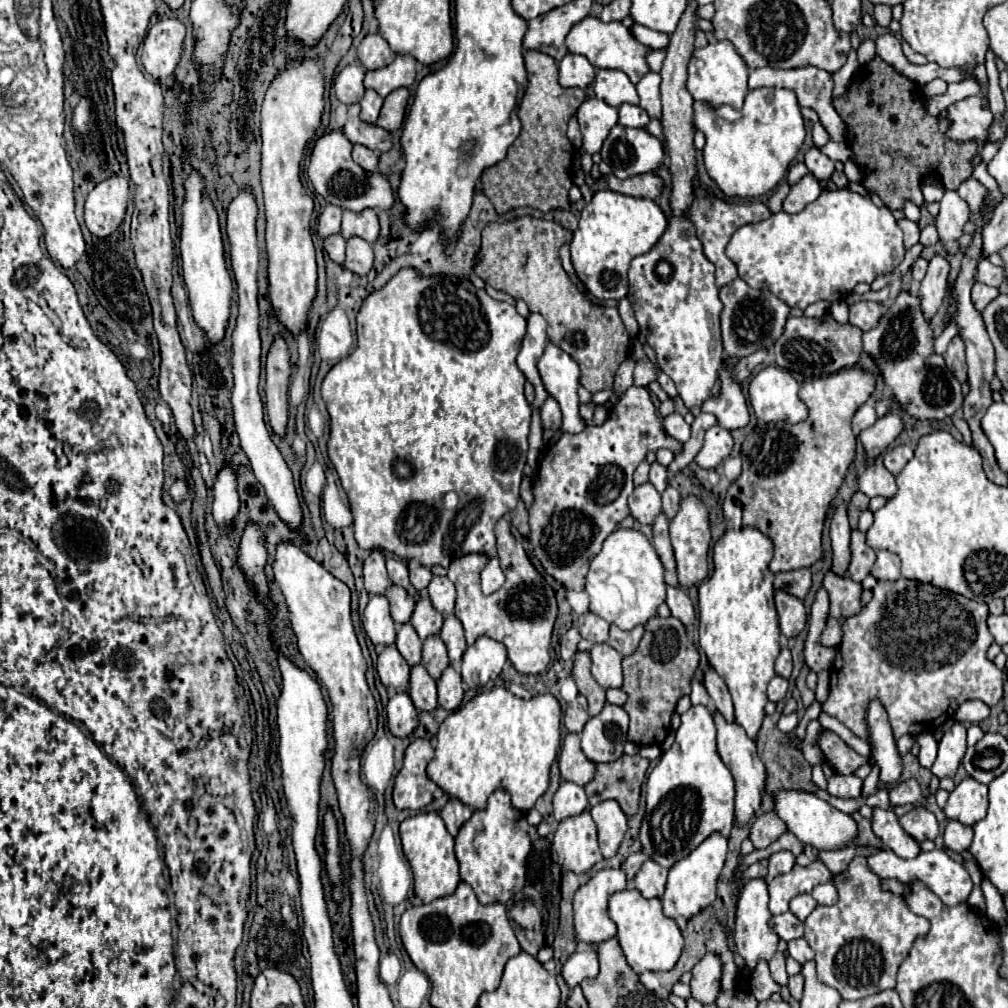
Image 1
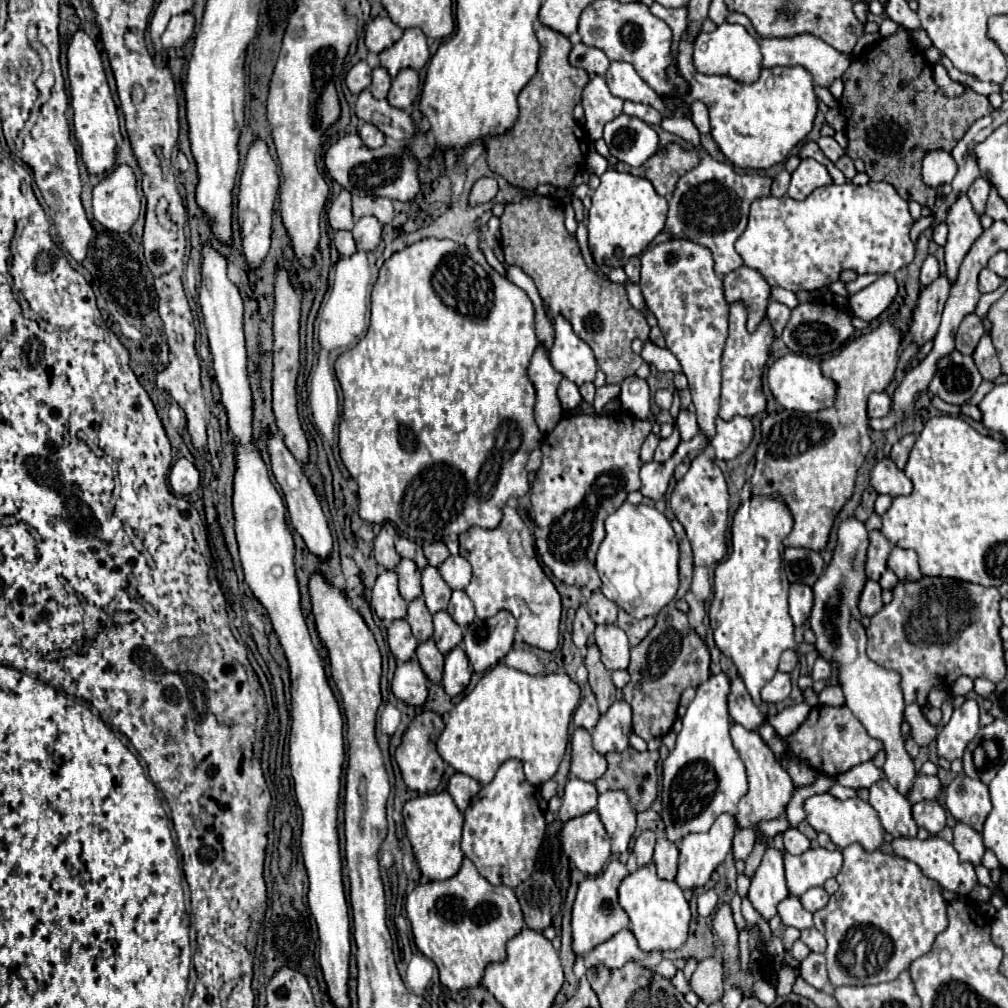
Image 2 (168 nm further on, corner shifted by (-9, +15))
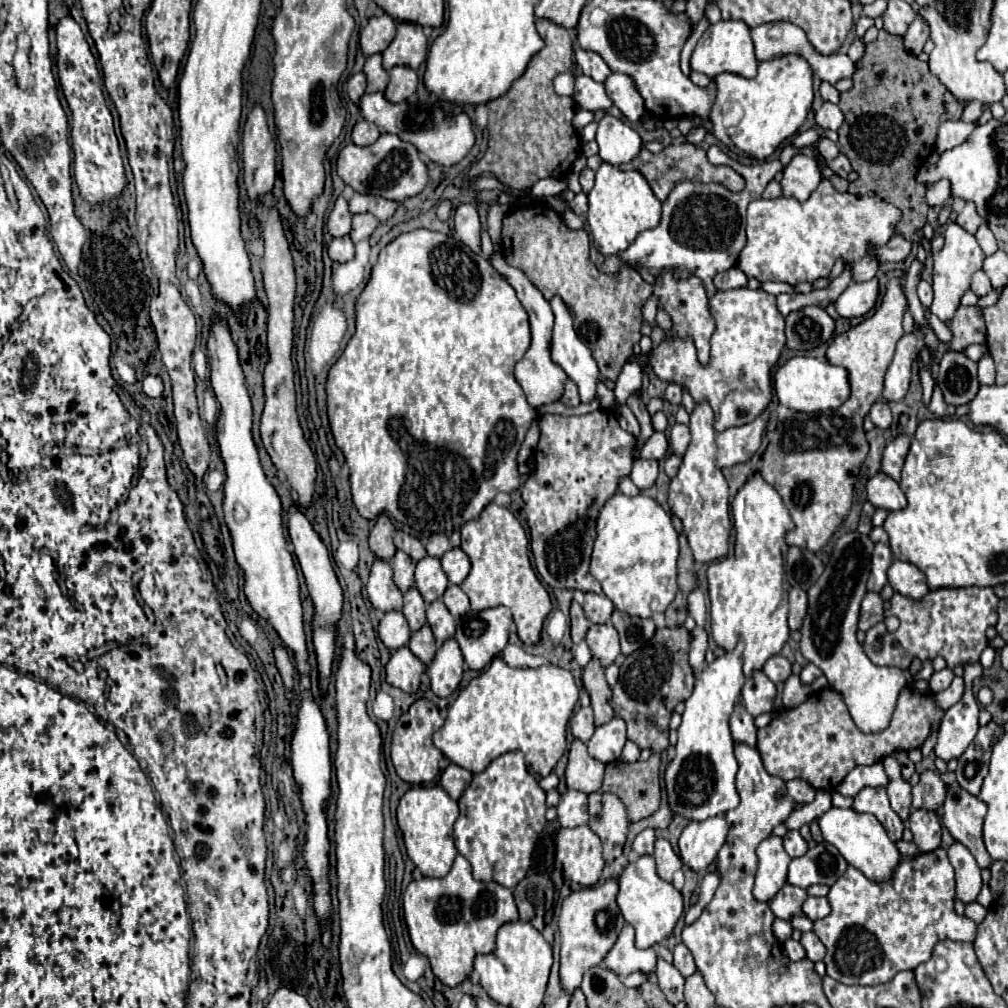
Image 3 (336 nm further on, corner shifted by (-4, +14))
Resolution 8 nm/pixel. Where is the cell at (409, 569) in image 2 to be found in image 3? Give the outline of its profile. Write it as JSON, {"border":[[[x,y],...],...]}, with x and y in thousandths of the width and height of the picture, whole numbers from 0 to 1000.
{"border":[[[394,546],[394,550],[388,554],[388,563],[392,567],[392,579],[398,587],[404,587],[408,581],[412,581],[412,558],[408,556],[406,550],[402,550],[400,546]]]}

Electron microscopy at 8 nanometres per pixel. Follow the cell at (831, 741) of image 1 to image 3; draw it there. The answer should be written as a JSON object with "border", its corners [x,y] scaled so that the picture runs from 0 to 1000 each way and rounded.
{"border":[[[898,681],[892,688],[884,718],[874,726],[858,728],[848,720],[834,688],[826,683],[816,683],[805,687],[803,692],[789,702],[767,704],[765,716],[751,726],[751,744],[765,770],[773,770],[779,776],[793,772],[803,776],[809,784],[826,786],[848,760],[874,756],[886,746],[914,742],[920,730],[932,722],[934,712],[936,704],[928,698],[924,688],[910,688]]]}

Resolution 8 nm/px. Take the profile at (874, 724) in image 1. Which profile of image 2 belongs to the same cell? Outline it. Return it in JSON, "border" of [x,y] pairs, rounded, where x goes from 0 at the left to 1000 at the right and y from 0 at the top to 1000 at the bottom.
{"border":[[[841,513],[831,523],[831,541],[827,553],[815,572],[810,576],[808,584],[808,602],[804,610],[806,626],[810,628],[810,642],[817,654],[833,658],[833,682],[839,691],[839,701],[849,709],[849,713],[861,723],[861,727],[877,737],[879,773],[899,789],[907,771],[907,755],[899,745],[899,731],[895,727],[897,717],[897,695],[893,684],[893,670],[889,666],[877,664],[859,650],[859,626],[853,618],[851,592],[855,588],[859,568],[857,553],[861,545],[861,527],[855,517]]]}

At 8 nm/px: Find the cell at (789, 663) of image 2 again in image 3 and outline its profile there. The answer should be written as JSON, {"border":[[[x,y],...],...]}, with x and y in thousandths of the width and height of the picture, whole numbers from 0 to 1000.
{"border":[[[775,649],[765,651],[765,653],[757,659],[757,669],[759,669],[765,677],[769,677],[769,679],[779,677],[779,675],[783,673],[783,669],[785,669],[785,659],[783,659],[783,655],[777,653]]]}

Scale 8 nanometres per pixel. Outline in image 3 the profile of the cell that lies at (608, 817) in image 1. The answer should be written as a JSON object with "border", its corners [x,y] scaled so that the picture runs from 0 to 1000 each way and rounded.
{"border":[[[588,786],[584,790],[584,821],[596,831],[600,855],[616,849],[624,821],[618,796],[610,788]]]}

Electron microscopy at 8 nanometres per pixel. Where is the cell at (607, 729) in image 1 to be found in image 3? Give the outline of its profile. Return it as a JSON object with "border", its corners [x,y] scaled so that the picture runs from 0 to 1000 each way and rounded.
{"border":[[[610,710],[606,716],[602,716],[590,724],[590,728],[582,740],[584,740],[584,748],[590,754],[594,754],[598,758],[606,758],[616,752],[616,744],[618,744],[620,736],[622,736],[620,716]]]}

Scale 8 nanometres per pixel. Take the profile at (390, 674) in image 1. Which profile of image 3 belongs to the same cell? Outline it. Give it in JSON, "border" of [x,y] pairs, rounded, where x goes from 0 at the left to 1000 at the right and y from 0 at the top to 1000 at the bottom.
{"border":[[[384,607],[378,617],[376,617],[376,633],[378,637],[386,643],[386,645],[394,645],[398,641],[402,641],[408,633],[408,625],[406,619],[400,611],[400,607]]]}

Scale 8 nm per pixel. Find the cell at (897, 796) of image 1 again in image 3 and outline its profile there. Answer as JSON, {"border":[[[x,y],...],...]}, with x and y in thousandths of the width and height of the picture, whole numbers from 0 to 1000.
{"border":[[[928,764],[914,766],[914,774],[910,780],[906,780],[906,802],[918,802],[918,804],[930,804],[936,800],[939,788],[938,776],[932,772]]]}

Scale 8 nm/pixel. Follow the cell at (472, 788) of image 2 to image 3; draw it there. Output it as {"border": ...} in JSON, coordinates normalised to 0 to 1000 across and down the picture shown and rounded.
{"border":[[[445,758],[439,768],[438,768],[438,780],[441,782],[441,786],[449,792],[449,794],[455,794],[455,790],[459,788],[459,784],[465,780],[469,768],[453,758]]]}

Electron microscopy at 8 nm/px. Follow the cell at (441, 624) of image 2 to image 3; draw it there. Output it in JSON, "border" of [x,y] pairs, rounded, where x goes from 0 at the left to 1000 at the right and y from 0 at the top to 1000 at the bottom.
{"border":[[[432,595],[424,601],[424,619],[432,629],[434,641],[438,641],[443,633],[451,629],[451,613],[438,595]]]}

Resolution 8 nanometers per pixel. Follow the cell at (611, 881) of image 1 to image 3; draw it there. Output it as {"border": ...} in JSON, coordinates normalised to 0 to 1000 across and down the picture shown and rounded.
{"border":[[[600,873],[598,877],[590,877],[586,881],[578,881],[572,885],[566,885],[557,899],[555,907],[555,925],[557,925],[557,980],[563,986],[568,986],[576,978],[578,966],[594,958],[602,944],[608,940],[620,913],[614,905],[614,899],[610,895],[612,889],[612,873]]]}

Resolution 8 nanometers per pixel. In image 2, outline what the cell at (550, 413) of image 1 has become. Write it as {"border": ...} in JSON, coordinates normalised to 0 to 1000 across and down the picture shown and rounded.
{"border":[[[562,374],[554,382],[554,396],[556,396],[560,408],[567,408],[567,406],[571,406],[577,400],[573,384],[567,378],[563,378]]]}

